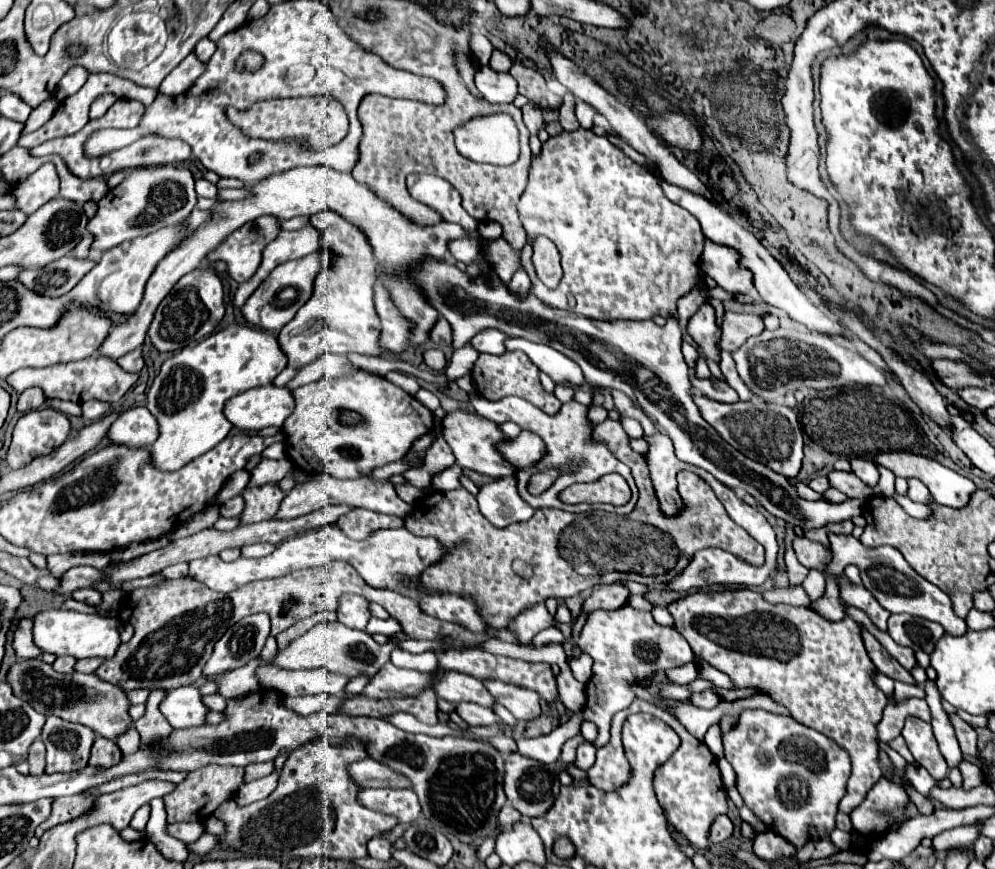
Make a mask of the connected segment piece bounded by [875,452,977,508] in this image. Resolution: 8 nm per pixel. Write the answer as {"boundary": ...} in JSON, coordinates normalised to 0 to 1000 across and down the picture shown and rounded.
{"boundary":[[[887,520],[887,522],[881,522],[879,525],[879,532],[893,539],[899,548],[906,548],[906,550],[924,550],[928,552],[928,557],[934,562],[936,571],[942,573],[944,580],[948,582],[954,582],[954,585],[968,585],[974,580],[976,575],[976,568],[982,564],[980,562],[980,555],[950,539],[948,534],[944,534],[942,529],[936,529],[936,527],[930,527],[930,525],[920,525],[920,522],[914,522],[914,520]]]}

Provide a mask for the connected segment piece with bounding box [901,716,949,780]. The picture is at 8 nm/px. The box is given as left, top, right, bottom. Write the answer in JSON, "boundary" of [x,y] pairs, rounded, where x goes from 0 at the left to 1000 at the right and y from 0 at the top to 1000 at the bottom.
{"boundary":[[[912,824],[906,845],[924,881],[928,881],[940,898],[952,895],[954,881],[950,879],[950,872],[944,865],[942,849],[938,847],[934,831],[928,831],[920,824]]]}

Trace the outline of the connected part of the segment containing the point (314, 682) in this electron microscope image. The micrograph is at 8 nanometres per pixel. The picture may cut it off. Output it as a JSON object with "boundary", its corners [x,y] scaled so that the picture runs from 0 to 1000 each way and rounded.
{"boundary":[[[260,766],[256,771],[256,780],[260,792],[276,792],[286,801],[307,801],[307,799],[341,799],[345,796],[347,787],[351,783],[347,783],[347,778],[339,778],[333,776],[327,769],[319,769],[319,771],[286,771],[280,766]]]}

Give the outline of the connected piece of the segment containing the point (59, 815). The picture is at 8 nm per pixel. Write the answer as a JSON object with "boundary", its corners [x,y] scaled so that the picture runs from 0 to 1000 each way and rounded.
{"boundary":[[[77,914],[73,918],[57,918],[53,921],[53,928],[51,928],[51,937],[45,946],[41,946],[37,951],[37,964],[43,962],[45,955],[61,948],[61,946],[67,946],[67,944],[73,944],[81,937],[85,937],[93,925],[93,916],[83,916],[83,914]]]}

